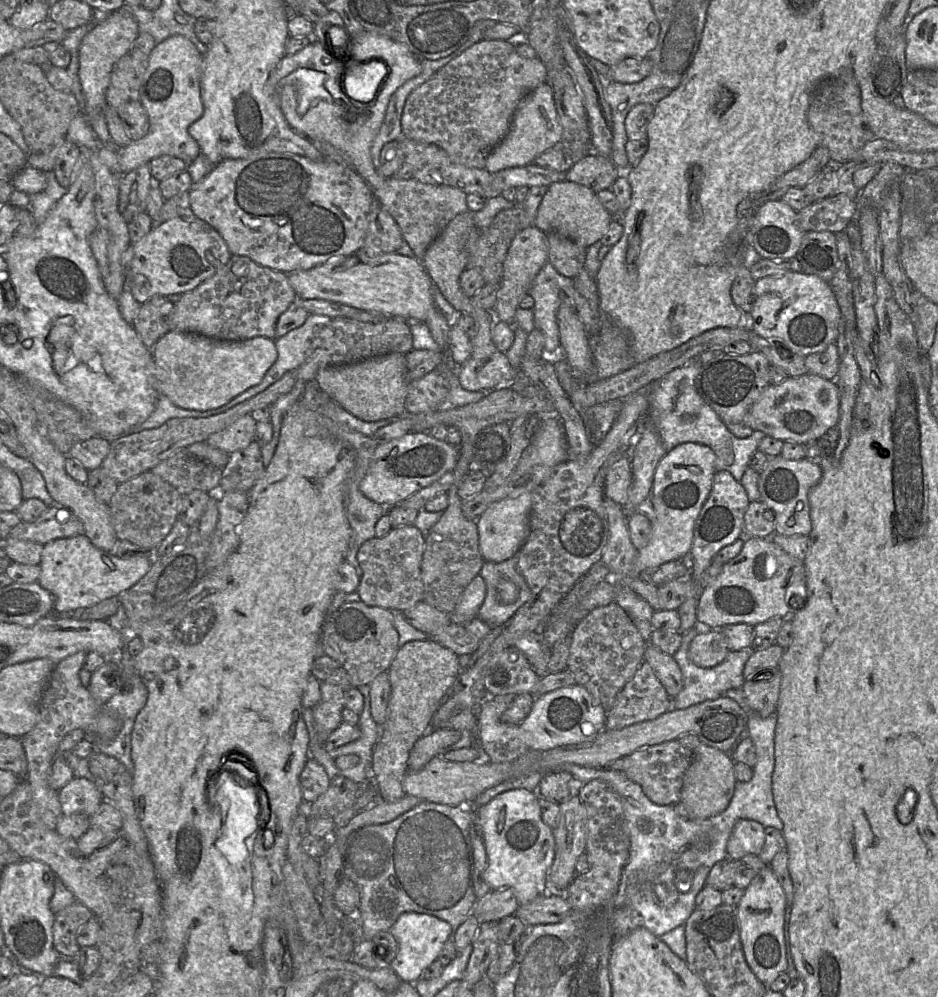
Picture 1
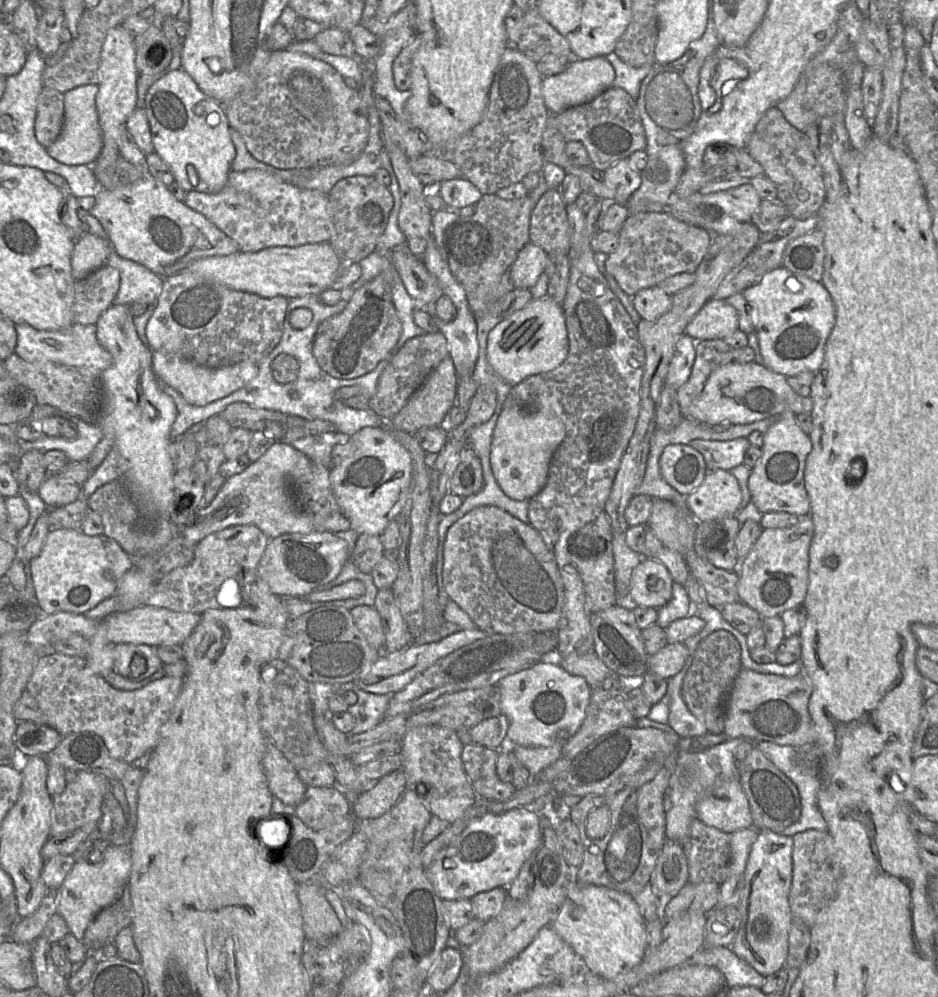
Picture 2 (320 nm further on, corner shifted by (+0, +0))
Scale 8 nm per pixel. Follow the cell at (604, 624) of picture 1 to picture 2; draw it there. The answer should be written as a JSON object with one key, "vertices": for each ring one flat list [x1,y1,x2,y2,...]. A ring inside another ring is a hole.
{"vertices":[[591,688,585,718,577,732,562,745,562,757,571,760,600,736,635,726,637,719,627,706,625,690]]}

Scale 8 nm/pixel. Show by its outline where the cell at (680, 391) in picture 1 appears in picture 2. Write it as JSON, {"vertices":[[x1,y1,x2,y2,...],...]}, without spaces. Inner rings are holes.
{"vertices":[[738,437,728,441,692,440,689,445,699,451,709,471,732,468,743,464,744,454,751,445,746,437]]}

